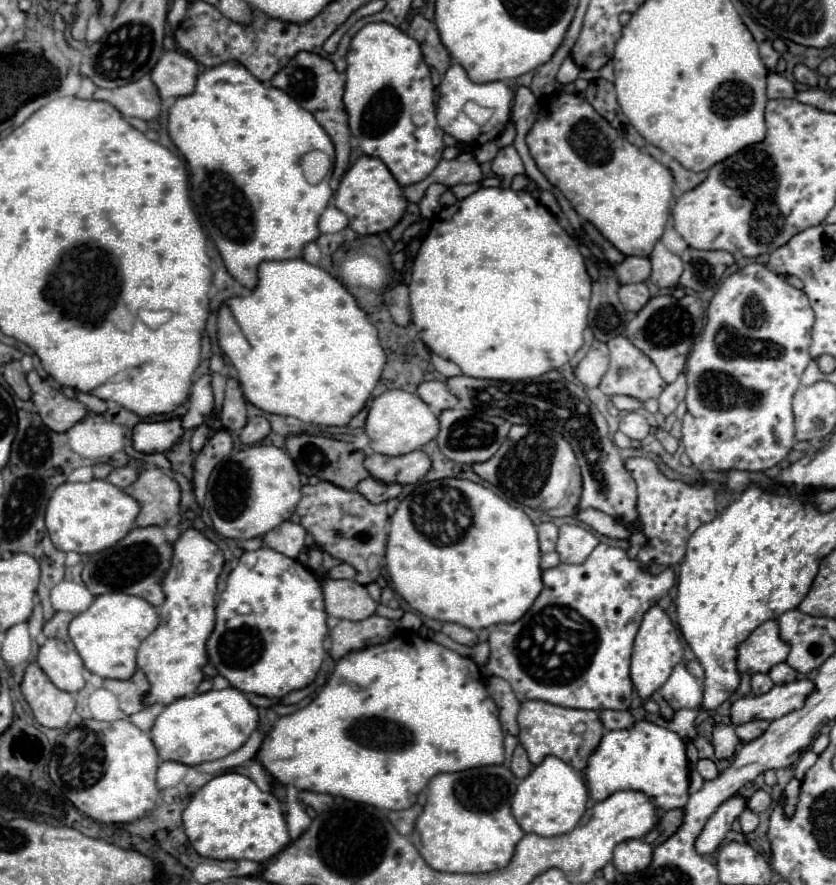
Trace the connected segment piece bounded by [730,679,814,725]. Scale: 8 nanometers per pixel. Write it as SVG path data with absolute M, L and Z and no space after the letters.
M794 681L784 685L774 685L768 693L756 697L740 697L730 707L730 721L732 725L742 725L752 719L766 719L774 721L778 717L784 717L790 711L796 711L804 705L804 699L814 689L812 681Z

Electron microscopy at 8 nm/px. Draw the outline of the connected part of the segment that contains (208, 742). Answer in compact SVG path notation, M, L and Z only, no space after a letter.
M234 687L222 691L206 691L196 697L180 697L166 705L158 715L150 735L160 759L184 765L200 765L204 761L222 759L240 749L250 733L258 727L258 709Z

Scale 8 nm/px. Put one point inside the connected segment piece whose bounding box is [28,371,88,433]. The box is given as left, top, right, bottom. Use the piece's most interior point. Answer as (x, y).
(58, 412)

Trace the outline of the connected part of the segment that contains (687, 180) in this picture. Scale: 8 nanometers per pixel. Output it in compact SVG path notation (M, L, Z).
M670 161L670 171L674 173L674 179L676 179L676 185L680 187L680 191L690 191L690 189L694 189L696 185L700 185L702 181L704 181L704 177L706 177L706 173L694 173L694 171L688 171L688 169L684 169L678 161Z

